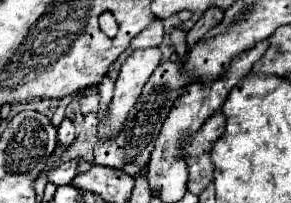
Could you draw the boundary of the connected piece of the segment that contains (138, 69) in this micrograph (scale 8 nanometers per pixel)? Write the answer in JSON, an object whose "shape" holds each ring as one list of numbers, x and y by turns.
{"shape":[[138,48,126,58,116,80,116,90,112,104,108,108,108,116,98,126,100,138,114,136,116,132,120,132,130,108,136,104,146,80,160,64,160,60,162,60,160,48]]}

